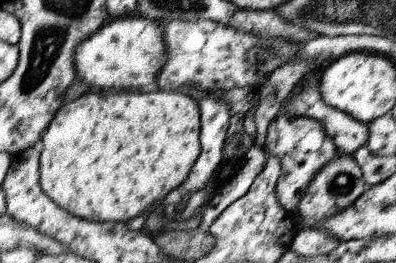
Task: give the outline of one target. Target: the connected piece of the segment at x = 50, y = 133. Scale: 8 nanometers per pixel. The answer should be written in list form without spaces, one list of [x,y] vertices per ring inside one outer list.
[[[153,87],[151,89],[139,91],[118,91],[119,94],[110,92],[93,91],[87,92],[73,101],[63,102],[62,106],[54,114],[51,122],[42,135],[42,148],[40,153],[40,185],[55,204],[58,204],[69,214],[95,222],[114,222],[127,223],[131,219],[143,215],[154,205],[161,206],[162,201],[174,188],[180,188],[185,182],[186,176],[189,176],[195,161],[199,158],[202,151],[200,143],[200,106],[199,102],[192,96],[180,93],[179,91],[161,90]]]

